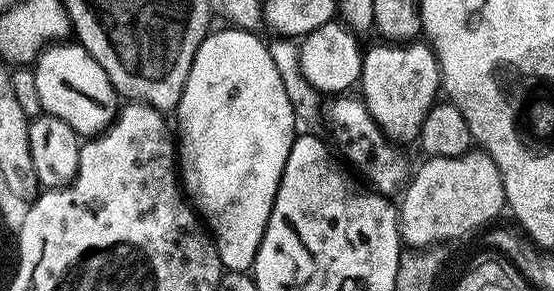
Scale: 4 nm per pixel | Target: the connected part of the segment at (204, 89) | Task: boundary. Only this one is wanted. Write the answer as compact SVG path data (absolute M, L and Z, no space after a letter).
M230 28L208 33L197 48L193 64L189 68L189 76L185 80L185 88L181 92L181 100L177 107L179 114L179 130L177 126L177 173L181 179L181 189L189 199L194 211L209 227L209 233L215 239L215 247L224 271L242 270L250 271L255 264L257 248L265 236L265 228L269 224L269 216L273 212L273 204L277 196L279 181L283 175L285 164L289 160L291 145L297 137L297 121L294 116L293 105L289 102L288 93L281 82L280 73L273 62L273 56L268 50L268 43L259 39L255 32L247 28Z

